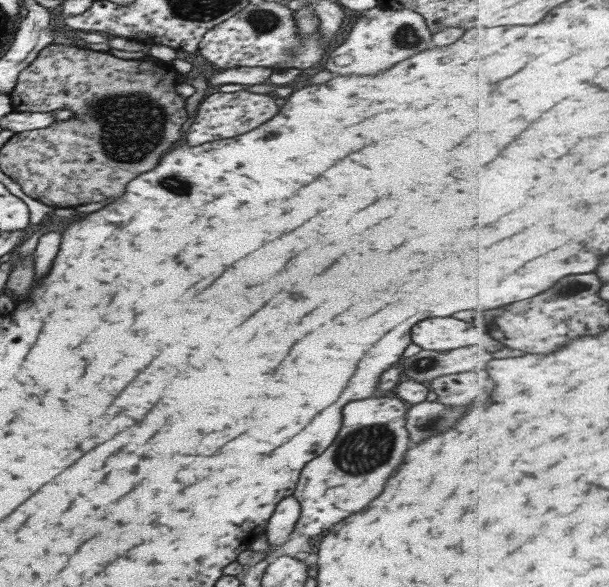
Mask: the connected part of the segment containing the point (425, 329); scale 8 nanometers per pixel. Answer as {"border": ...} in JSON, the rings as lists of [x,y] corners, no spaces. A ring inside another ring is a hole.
{"border":[[[432,317],[418,321],[410,337],[412,343],[427,351],[450,351],[472,346],[476,341],[486,341],[490,331],[486,327],[472,327],[470,323],[452,319],[452,317]]]}

